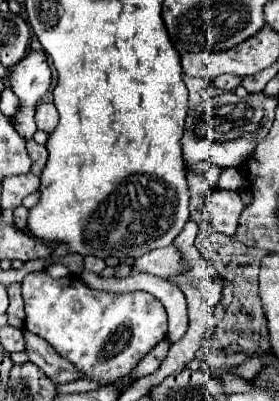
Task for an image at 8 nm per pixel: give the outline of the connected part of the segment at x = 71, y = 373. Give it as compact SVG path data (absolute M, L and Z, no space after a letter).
M21 326L21 330L23 330L25 352L29 354L29 360L37 364L55 384L67 384L81 378L77 368L73 368L73 364L69 364L53 348L49 348L49 344L41 336L35 336L25 326Z

